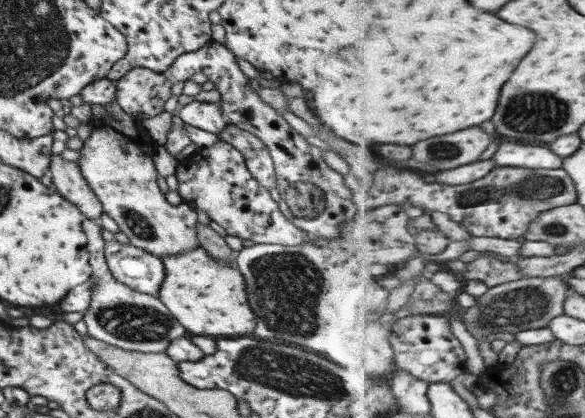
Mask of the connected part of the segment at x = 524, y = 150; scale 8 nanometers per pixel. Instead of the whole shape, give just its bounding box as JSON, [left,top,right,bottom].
[493,144,564,169]

